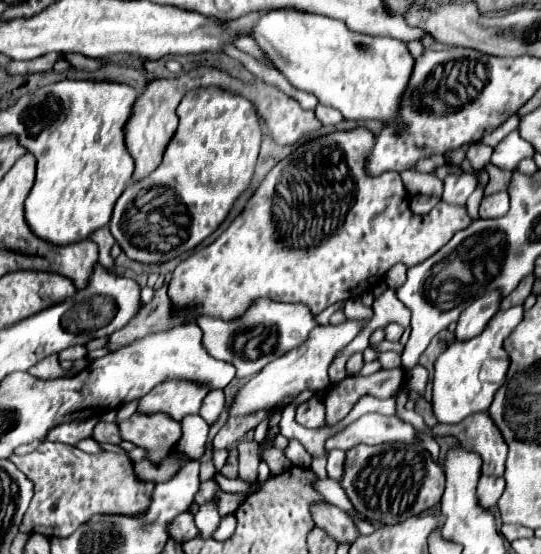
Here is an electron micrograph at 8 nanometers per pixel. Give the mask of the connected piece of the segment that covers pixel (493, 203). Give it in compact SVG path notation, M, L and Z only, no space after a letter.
M495 192L481 200L479 218L501 218L509 210L509 196L507 192Z

